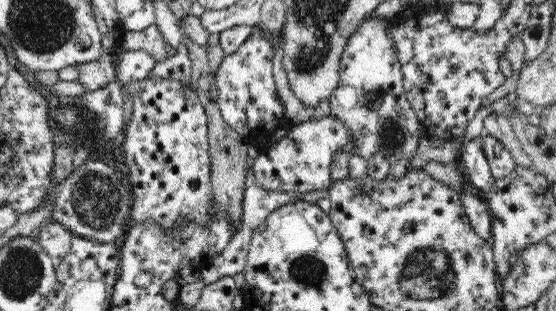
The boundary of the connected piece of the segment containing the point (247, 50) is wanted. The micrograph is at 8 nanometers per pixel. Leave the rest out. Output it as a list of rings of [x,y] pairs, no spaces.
[[[264,29],[261,33],[250,34],[235,52],[225,54],[215,74],[219,90],[217,106],[223,119],[241,136],[257,133],[255,149],[260,154],[273,146],[271,138],[276,127],[288,124],[285,105],[272,74],[273,41],[265,32]]]

